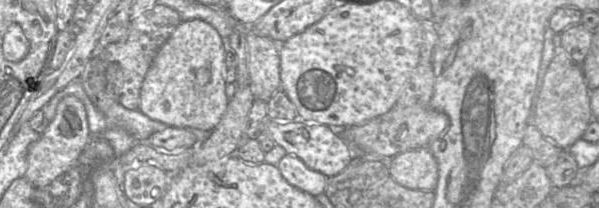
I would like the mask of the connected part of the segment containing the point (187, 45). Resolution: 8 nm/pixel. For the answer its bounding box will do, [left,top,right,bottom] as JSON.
[139,20,229,134]

